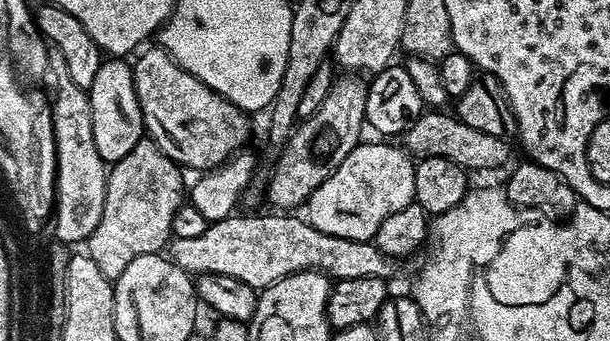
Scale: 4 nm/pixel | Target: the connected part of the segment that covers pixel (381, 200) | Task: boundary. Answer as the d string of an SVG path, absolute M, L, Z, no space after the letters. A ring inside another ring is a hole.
M367 141L359 142L357 146L354 147L352 153L348 155L340 163L337 167L335 173L332 173L330 177L328 177L327 181L324 181L323 185L320 185L320 188L313 191L310 195L309 199L306 202L306 210L308 209L308 213L306 213L307 220L313 225L314 228L320 229L321 232L328 233L330 236L338 236L338 237L346 237L348 240L364 240L369 242L373 240L373 237L379 229L380 224L384 221L385 217L390 216L392 213L396 213L399 209L404 209L405 205L408 205L412 202L415 202L415 189L414 189L414 179L415 179L415 160L413 156L410 155L405 148L401 146L394 146L394 145L386 145L384 141L378 141L382 143L366 143Z

